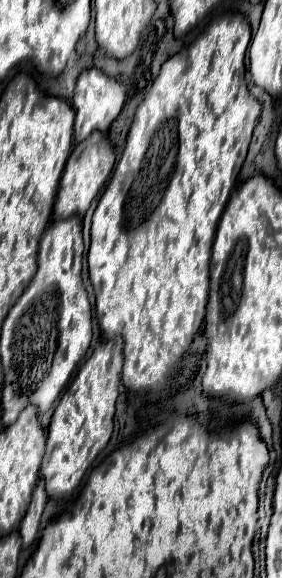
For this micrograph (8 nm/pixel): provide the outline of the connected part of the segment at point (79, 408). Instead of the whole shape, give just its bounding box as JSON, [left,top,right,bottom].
[41,339,123,499]

